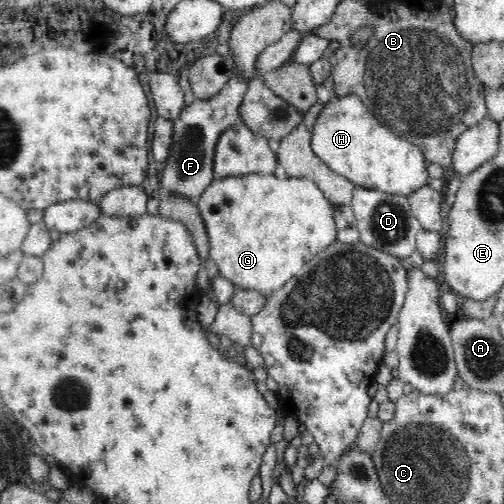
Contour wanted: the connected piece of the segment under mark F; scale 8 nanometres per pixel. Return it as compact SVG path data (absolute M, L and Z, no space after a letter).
M234 74L215 95L210 99L195 99L189 106L185 105L177 119L173 120L172 142L170 147L170 158L166 159L166 164L162 165L162 174L158 176L160 188L170 192L169 196L181 197L181 200L196 201L197 198L207 189L215 176L214 172L214 148L220 138L220 134L229 126L232 126L239 116L239 106L244 98L245 90L248 88L250 80L246 80Z

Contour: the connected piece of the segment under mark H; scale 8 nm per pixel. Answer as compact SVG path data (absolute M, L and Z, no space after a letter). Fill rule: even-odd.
M356 95L345 97L333 96L331 101L322 104L321 111L313 123L312 136L309 145L313 153L332 170L333 173L347 178L356 187L374 189L386 194L397 194L407 197L421 186L428 185L428 172L426 160L420 148L408 140L393 134L374 114L368 110L364 101Z

